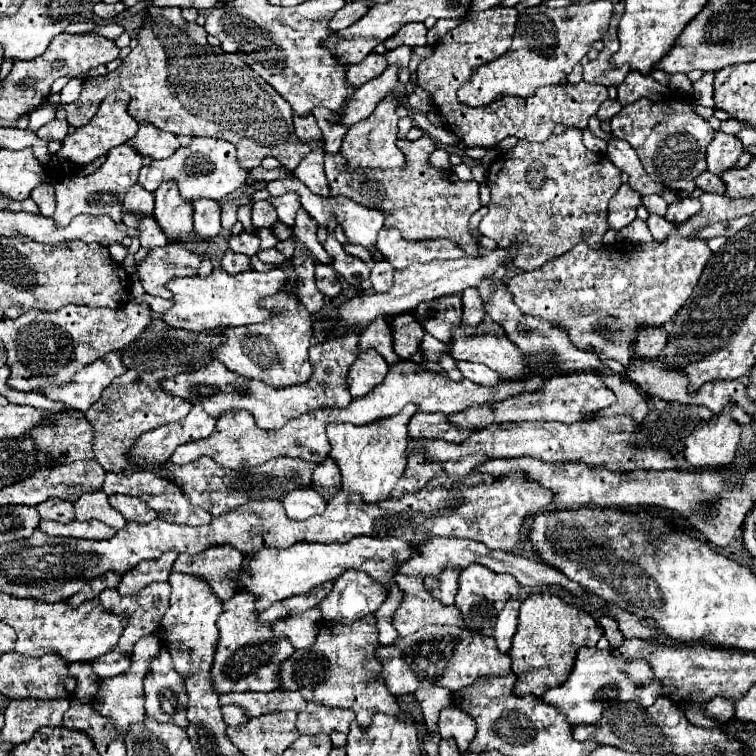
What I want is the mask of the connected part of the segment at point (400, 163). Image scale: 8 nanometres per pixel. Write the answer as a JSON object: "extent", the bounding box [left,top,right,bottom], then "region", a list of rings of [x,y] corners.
{"extent":[340,95,406,171],"region":[[[388,95],[384,101],[380,101],[374,109],[374,113],[348,127],[348,133],[344,135],[342,141],[342,149],[340,153],[346,159],[346,171],[358,171],[358,169],[402,169],[406,165],[406,159],[402,155],[402,151],[396,147],[396,137],[394,137],[394,129],[398,123],[398,115],[396,115],[396,107],[398,101]]]}

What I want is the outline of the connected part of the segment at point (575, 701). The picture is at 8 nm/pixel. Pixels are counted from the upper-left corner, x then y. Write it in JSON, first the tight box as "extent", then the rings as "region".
{"extent":[540,647,660,725],"region":[[[582,647],[576,653],[570,677],[562,685],[548,689],[540,699],[556,707],[570,725],[594,725],[602,717],[602,711],[614,703],[636,701],[642,707],[650,707],[660,697],[660,683],[652,681],[650,665],[646,661],[624,661],[612,657],[610,651],[612,649]]]}

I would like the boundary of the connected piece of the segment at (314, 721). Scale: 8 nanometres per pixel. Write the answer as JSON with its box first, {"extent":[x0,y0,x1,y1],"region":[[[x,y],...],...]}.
{"extent":[296,703,354,735],"region":[[[308,703],[306,709],[298,713],[296,725],[298,731],[302,731],[302,735],[316,735],[316,733],[330,735],[334,731],[347,734],[351,721],[354,721],[354,713],[348,709]]]}

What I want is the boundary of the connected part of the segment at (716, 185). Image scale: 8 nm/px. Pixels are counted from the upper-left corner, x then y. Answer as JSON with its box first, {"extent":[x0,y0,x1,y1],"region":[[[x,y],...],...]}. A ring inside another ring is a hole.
{"extent":[696,171,726,195],"region":[[[710,171],[702,173],[700,177],[696,177],[696,185],[706,191],[706,193],[716,193],[716,195],[724,195],[726,193],[726,185],[722,183],[722,179]]]}

